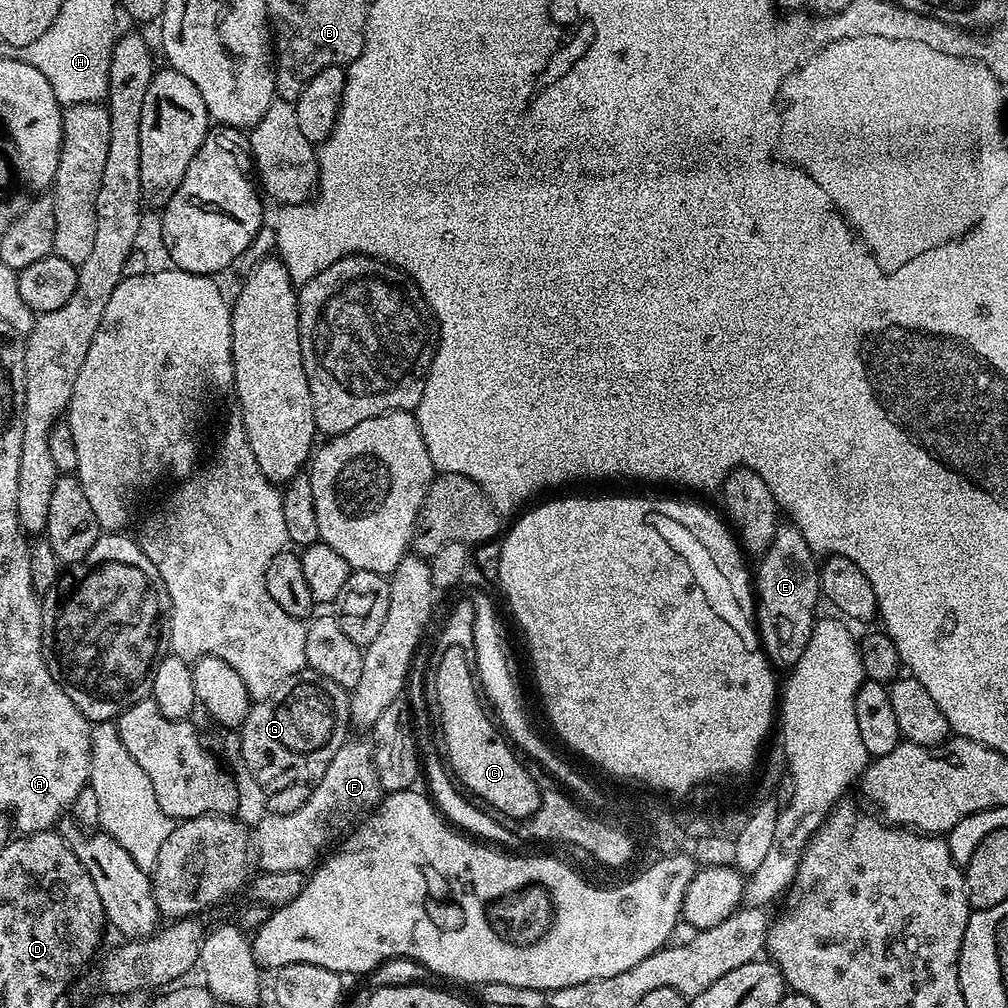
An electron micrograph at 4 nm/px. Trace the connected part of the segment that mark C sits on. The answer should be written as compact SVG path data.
M454 648L435 662L435 672L436 704L440 707L440 728L444 731L442 752L451 775L464 788L468 787L465 789L469 793L484 798L490 809L500 811L501 817L509 816L508 820L515 822L532 816L539 808L540 785L535 779L532 781L523 762L515 756L513 745L490 715L474 675L473 661Z

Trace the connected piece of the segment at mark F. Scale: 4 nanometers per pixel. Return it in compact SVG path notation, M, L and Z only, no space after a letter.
M367 739L345 740L334 762L326 766L326 774L322 774L320 779L311 785L311 789L310 798L306 798L302 810L277 816L264 814L257 822L256 829L251 829L254 860L263 871L307 873L321 859L325 849L335 845L341 837L351 832L357 821L380 803L382 789L378 770L372 761L371 743Z

